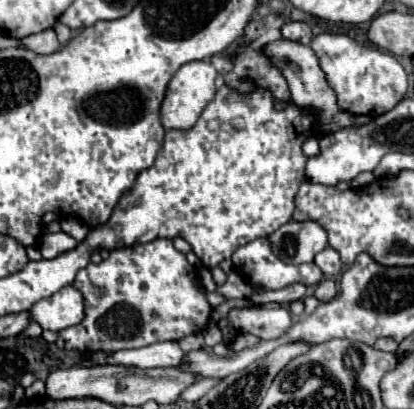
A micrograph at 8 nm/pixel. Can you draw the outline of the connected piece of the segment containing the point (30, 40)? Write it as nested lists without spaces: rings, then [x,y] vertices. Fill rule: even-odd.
[[[47,28],[39,34],[31,34],[31,36],[25,36],[23,40],[23,46],[37,52],[37,54],[53,54],[57,48],[59,48],[59,42],[57,42],[57,34],[53,28]]]

